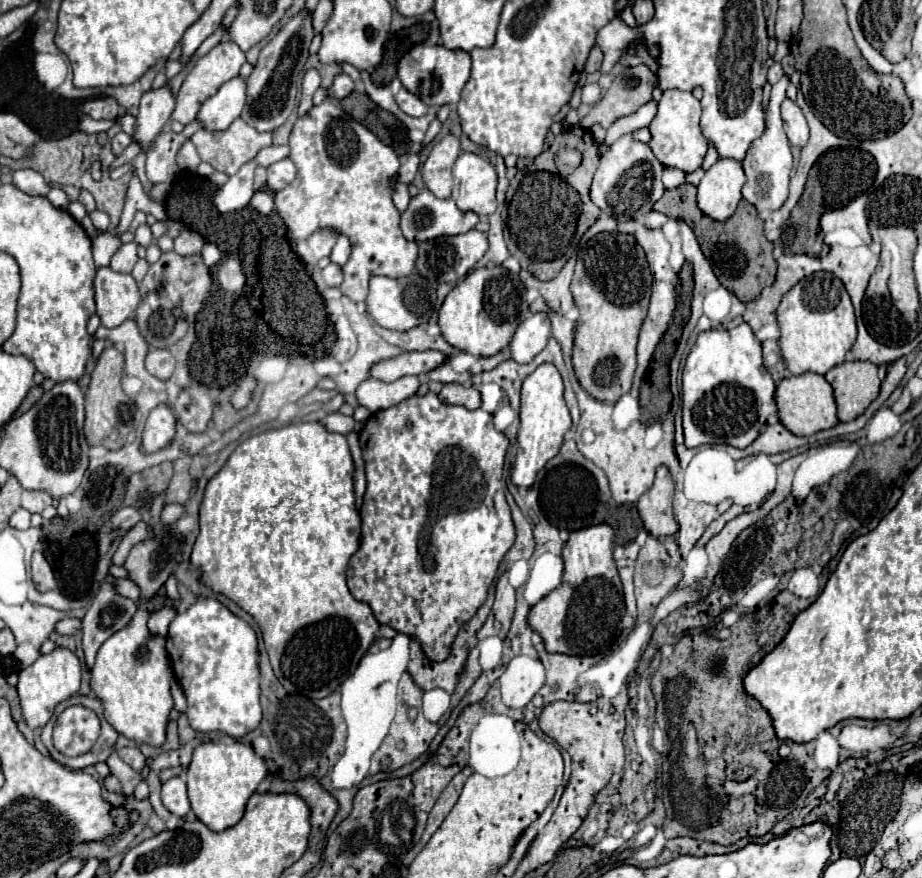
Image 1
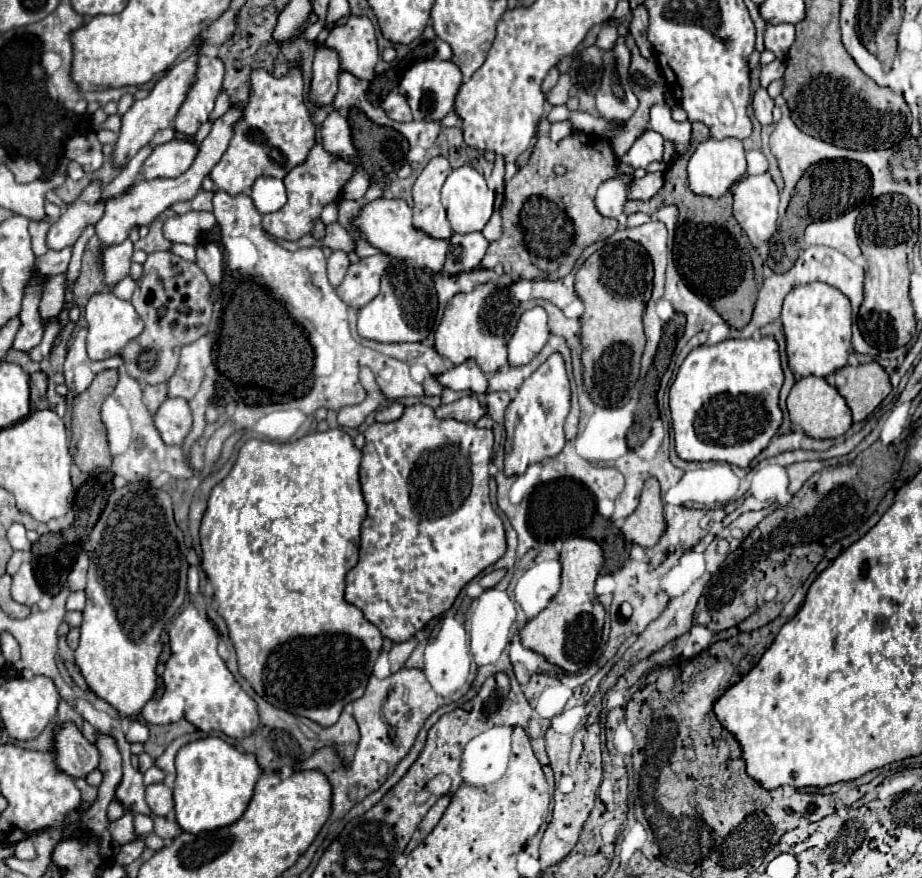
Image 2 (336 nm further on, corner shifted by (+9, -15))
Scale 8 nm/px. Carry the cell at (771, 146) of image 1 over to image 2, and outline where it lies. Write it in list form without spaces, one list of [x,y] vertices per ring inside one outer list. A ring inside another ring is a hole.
[[[769,173],[749,175],[733,187],[733,215],[751,241],[769,241],[777,231],[779,189]]]

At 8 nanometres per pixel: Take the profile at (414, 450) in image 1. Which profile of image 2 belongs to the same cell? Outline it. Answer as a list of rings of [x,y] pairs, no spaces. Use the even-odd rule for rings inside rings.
[[[423,403],[405,407],[403,417],[393,423],[373,423],[365,431],[365,447],[363,447],[363,461],[361,461],[361,489],[363,497],[367,501],[367,517],[361,527],[361,553],[359,553],[359,563],[347,573],[347,589],[345,589],[345,599],[355,605],[357,609],[363,611],[365,619],[371,621],[383,637],[389,637],[395,643],[411,639],[423,625],[427,625],[433,617],[441,615],[447,611],[463,585],[467,585],[473,577],[477,577],[483,569],[493,565],[497,559],[503,557],[505,553],[505,531],[501,517],[493,511],[491,501],[489,501],[489,463],[493,459],[493,431],[491,429],[477,429],[473,423],[461,423],[457,419],[439,419],[435,411]]]

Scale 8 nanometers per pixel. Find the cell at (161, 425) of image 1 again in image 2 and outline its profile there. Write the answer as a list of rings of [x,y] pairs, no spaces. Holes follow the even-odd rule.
[[[181,397],[167,399],[155,413],[155,427],[159,429],[167,445],[183,445],[183,439],[191,431],[193,417],[189,403]]]

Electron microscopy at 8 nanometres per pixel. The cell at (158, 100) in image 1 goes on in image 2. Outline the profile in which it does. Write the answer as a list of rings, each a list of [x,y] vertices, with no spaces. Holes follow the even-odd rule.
[[[91,183],[81,197],[57,219],[57,223],[51,225],[47,233],[47,247],[53,251],[73,247],[81,231],[103,217],[103,207],[105,203],[101,201],[101,187],[99,183]]]

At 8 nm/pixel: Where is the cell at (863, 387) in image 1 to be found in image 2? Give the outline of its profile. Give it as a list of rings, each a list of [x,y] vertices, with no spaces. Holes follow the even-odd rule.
[[[877,361],[857,367],[845,365],[829,375],[827,381],[845,397],[855,423],[863,421],[891,391],[889,375]]]

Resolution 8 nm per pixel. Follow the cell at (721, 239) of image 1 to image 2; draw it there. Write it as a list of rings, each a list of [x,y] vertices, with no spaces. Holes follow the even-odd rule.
[[[693,121],[691,123],[691,141],[689,149],[681,155],[677,155],[669,167],[663,173],[663,187],[655,197],[649,201],[627,201],[625,213],[631,215],[635,211],[643,211],[647,215],[653,215],[657,209],[661,209],[667,203],[673,203],[679,207],[679,223],[675,231],[675,249],[673,259],[677,265],[677,271],[685,285],[699,295],[699,299],[707,301],[723,319],[735,329],[743,329],[755,307],[755,299],[759,293],[759,285],[755,281],[755,269],[753,269],[753,245],[749,243],[743,229],[737,225],[731,205],[733,205],[733,193],[727,191],[719,199],[707,197],[707,195],[695,195],[689,189],[687,183],[687,161],[695,147],[701,141],[709,139],[709,129],[705,123]]]

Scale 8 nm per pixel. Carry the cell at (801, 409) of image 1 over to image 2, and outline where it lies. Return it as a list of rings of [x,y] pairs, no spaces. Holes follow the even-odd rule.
[[[801,377],[789,397],[787,397],[787,409],[789,417],[795,429],[803,429],[807,435],[815,439],[829,439],[829,437],[841,437],[851,427],[851,409],[847,407],[845,399],[839,395],[839,391],[829,385],[823,377]]]

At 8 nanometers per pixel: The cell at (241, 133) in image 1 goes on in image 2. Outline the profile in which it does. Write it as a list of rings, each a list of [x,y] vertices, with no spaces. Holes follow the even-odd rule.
[[[295,65],[285,77],[273,77],[265,69],[253,69],[249,101],[243,107],[239,121],[233,125],[229,147],[213,167],[211,179],[217,189],[235,197],[249,189],[261,175],[283,179],[295,165],[305,163],[313,145],[315,125],[311,121],[311,111],[303,101],[303,69]]]

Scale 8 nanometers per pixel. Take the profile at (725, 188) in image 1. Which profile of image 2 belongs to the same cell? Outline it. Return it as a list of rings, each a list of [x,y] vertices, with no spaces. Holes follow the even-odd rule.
[[[709,137],[707,141],[703,141],[695,153],[689,159],[689,185],[691,191],[697,195],[709,195],[709,197],[721,197],[729,187],[733,187],[733,183],[745,173],[745,151],[739,139],[735,137],[727,137],[727,139],[715,139]]]

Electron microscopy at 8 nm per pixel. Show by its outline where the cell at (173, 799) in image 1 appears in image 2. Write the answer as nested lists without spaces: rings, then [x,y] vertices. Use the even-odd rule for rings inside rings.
[[[165,783],[147,785],[145,795],[147,795],[147,805],[155,815],[165,817],[169,811],[173,811],[173,791]]]

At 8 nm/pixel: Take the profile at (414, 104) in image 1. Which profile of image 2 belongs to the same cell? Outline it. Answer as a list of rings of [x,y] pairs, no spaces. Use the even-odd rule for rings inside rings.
[[[391,91],[381,107],[385,109],[387,117],[391,117],[393,121],[411,121],[413,119],[411,109],[407,105],[407,99],[397,91]]]

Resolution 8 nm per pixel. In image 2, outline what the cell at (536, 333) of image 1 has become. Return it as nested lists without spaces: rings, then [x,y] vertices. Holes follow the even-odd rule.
[[[543,307],[525,311],[509,341],[509,365],[527,365],[547,343],[547,313]]]

